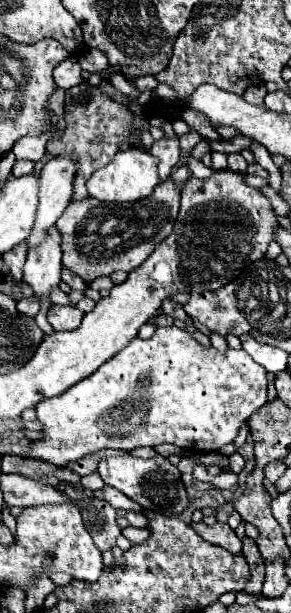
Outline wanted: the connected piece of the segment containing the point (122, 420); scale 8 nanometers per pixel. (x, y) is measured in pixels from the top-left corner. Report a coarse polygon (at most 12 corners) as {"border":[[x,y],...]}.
{"border":[[184,329],[136,337],[40,401],[22,457],[216,453],[266,369]]}

